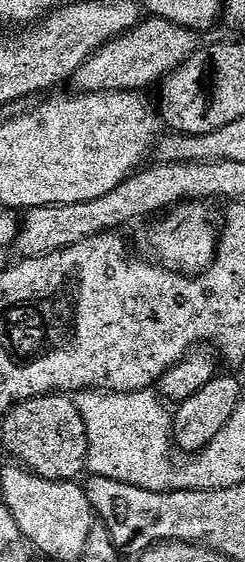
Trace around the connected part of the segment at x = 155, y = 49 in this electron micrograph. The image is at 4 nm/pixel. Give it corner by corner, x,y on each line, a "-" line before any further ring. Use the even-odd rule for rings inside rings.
157,16
141,19
126,34
106,42
76,71
75,86
82,92
134,92
159,85
168,73
198,47
197,33

